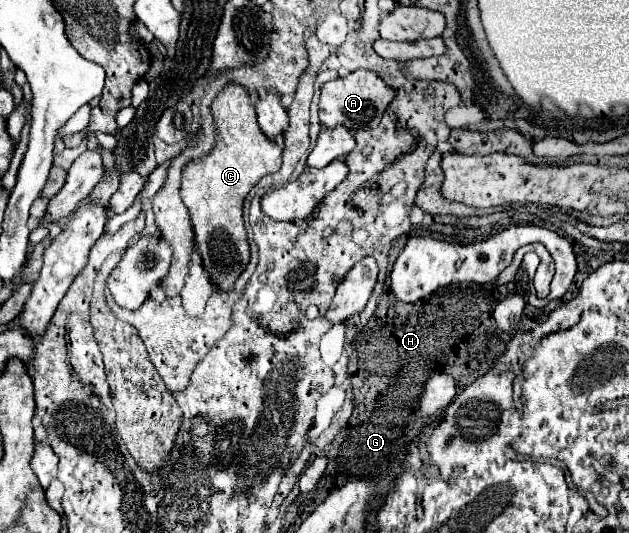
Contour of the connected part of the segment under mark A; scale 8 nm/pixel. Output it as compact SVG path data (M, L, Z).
M355 70L345 78L325 82L319 96L319 122L327 128L345 126L351 134L357 130L371 130L379 124L387 104L393 100L393 90L371 70Z

